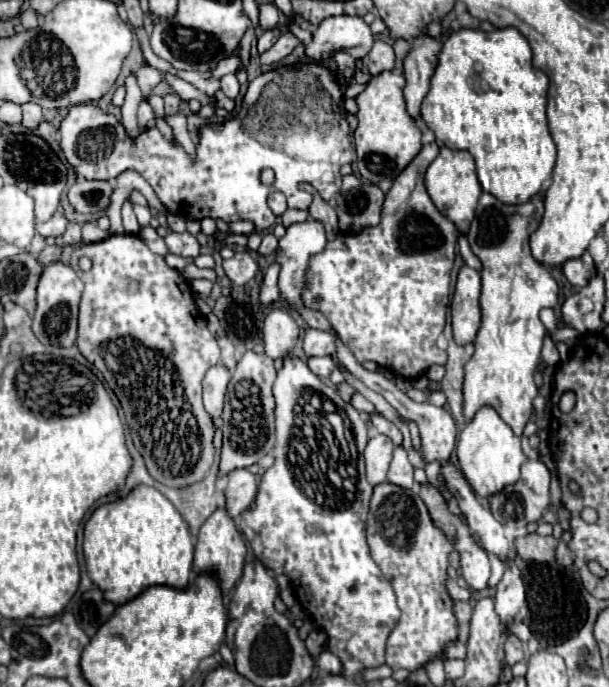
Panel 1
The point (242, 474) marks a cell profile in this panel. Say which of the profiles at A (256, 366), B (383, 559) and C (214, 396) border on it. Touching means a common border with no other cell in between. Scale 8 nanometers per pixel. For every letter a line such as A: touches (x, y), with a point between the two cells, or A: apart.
A: touches (238, 467)
B: apart
C: apart

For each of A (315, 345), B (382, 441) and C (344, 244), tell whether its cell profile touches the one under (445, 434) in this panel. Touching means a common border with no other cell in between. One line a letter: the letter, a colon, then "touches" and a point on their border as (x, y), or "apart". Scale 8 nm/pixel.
A: touches (335, 347)
B: apart
C: touches (349, 349)

